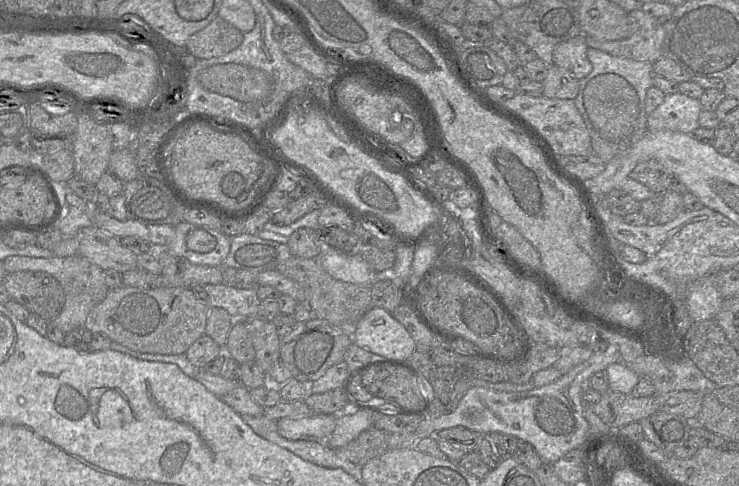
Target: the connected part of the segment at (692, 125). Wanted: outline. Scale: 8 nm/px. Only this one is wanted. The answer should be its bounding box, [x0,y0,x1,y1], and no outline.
[647,92,702,134]

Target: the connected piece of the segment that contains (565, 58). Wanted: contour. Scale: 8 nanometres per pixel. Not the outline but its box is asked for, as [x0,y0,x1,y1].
[553,34,592,80]

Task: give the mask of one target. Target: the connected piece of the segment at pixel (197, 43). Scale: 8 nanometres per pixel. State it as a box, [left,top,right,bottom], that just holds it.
[186,16,244,59]

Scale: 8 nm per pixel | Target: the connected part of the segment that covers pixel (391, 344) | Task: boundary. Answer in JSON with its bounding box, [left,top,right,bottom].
[352,307,416,360]

